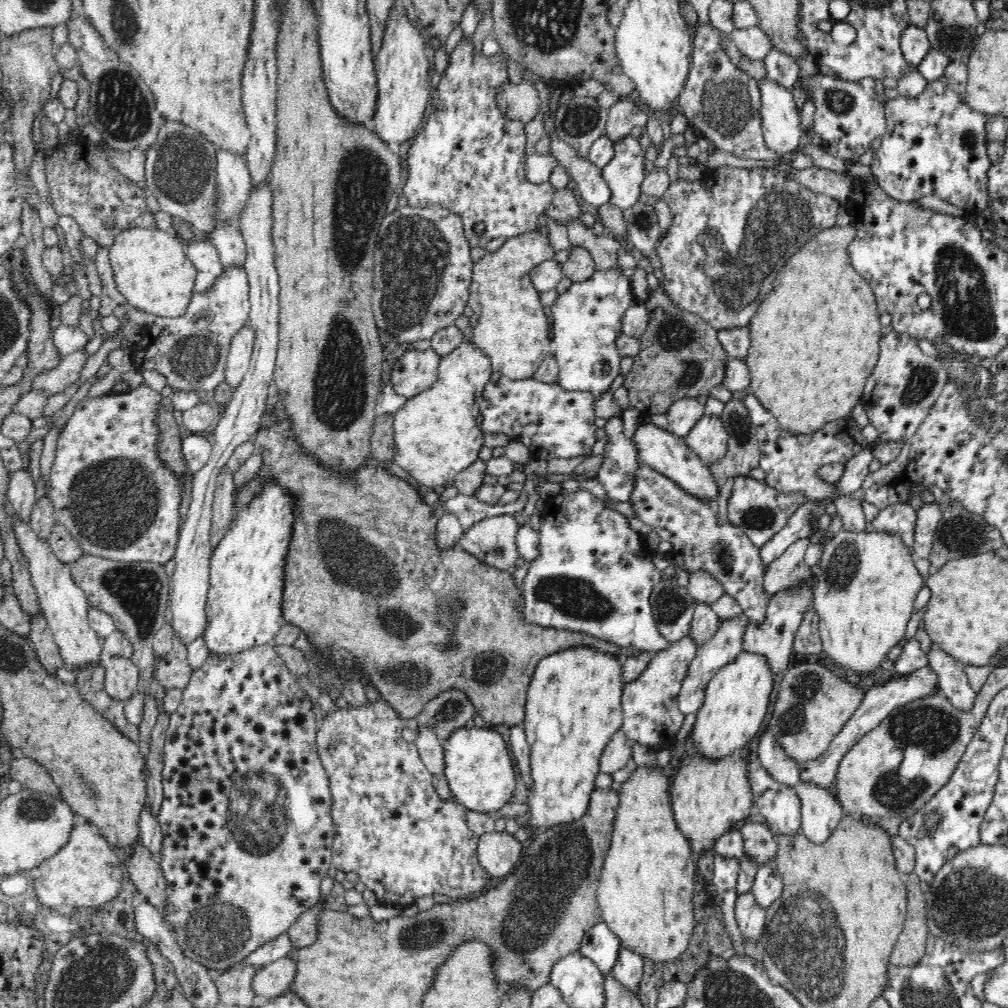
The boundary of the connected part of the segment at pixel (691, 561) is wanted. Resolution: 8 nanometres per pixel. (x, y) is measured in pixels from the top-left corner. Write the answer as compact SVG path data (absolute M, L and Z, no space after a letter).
M644 461L637 464L633 474L634 488L629 502L636 516L654 527L662 545L672 544L671 551L667 553L669 573L675 573L678 567L678 570L686 570L689 576L699 571L710 574L724 587L725 594L737 600L749 621L762 624L768 600L763 589L767 566L760 559L759 548L752 544L739 527L731 523L720 524L715 504L705 502L692 494L689 496L678 483L661 475Z

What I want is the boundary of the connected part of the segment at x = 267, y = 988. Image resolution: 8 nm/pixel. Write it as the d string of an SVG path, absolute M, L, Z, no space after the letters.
M288 956L264 965L252 978L256 996L274 999L290 989L296 976L296 963Z

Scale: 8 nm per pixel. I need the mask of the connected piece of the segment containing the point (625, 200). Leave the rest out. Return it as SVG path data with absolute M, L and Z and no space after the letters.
M635 131L617 140L614 158L601 168L601 175L611 190L609 202L615 207L626 210L638 202L644 175L644 133Z

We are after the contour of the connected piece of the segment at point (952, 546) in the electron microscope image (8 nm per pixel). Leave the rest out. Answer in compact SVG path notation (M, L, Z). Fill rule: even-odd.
M953 502L949 511L943 510L943 518L934 534L934 545L929 561L933 569L940 569L950 560L977 556L980 553L1001 552L1005 548L1001 533L993 526L983 523L974 513L966 511L959 503Z

